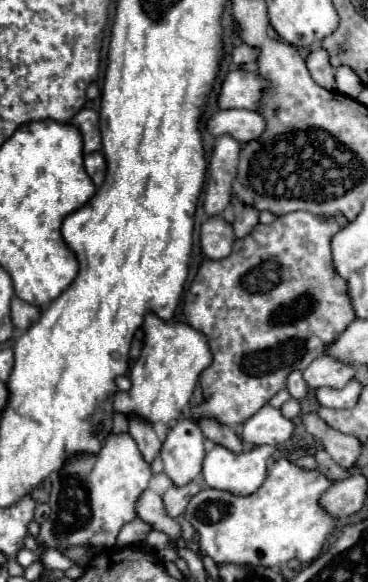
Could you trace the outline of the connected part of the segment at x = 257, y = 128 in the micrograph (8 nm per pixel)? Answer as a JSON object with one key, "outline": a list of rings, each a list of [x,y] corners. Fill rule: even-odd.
{"outline":[[[228,109],[218,111],[208,121],[208,131],[212,135],[232,135],[240,143],[248,143],[258,139],[266,129],[266,121],[260,113],[248,111],[248,109]]]}

